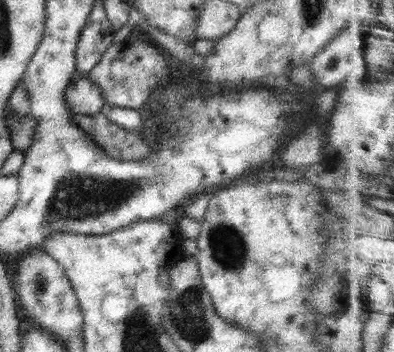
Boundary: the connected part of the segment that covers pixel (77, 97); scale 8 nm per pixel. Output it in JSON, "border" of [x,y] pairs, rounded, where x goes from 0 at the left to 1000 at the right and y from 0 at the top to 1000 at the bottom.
{"border":[[[195,213],[165,256],[168,301],[190,324],[236,327],[266,298],[254,247],[218,213]]]}

